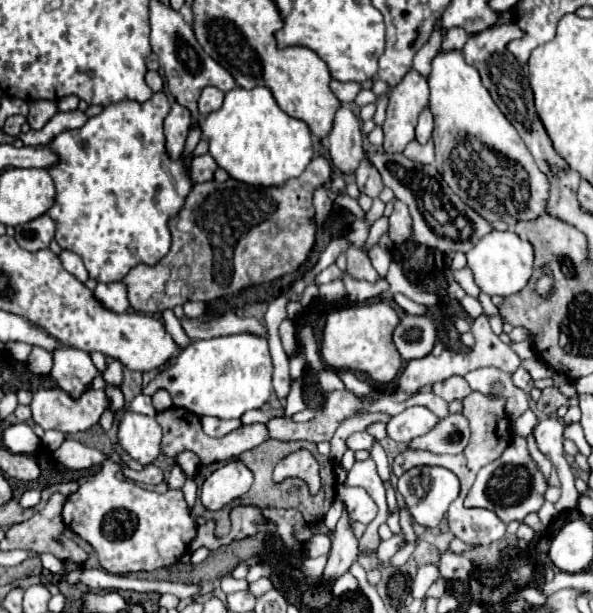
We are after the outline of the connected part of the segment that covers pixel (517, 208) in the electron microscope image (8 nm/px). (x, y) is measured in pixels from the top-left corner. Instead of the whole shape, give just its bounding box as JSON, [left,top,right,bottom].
[428,51,546,227]

